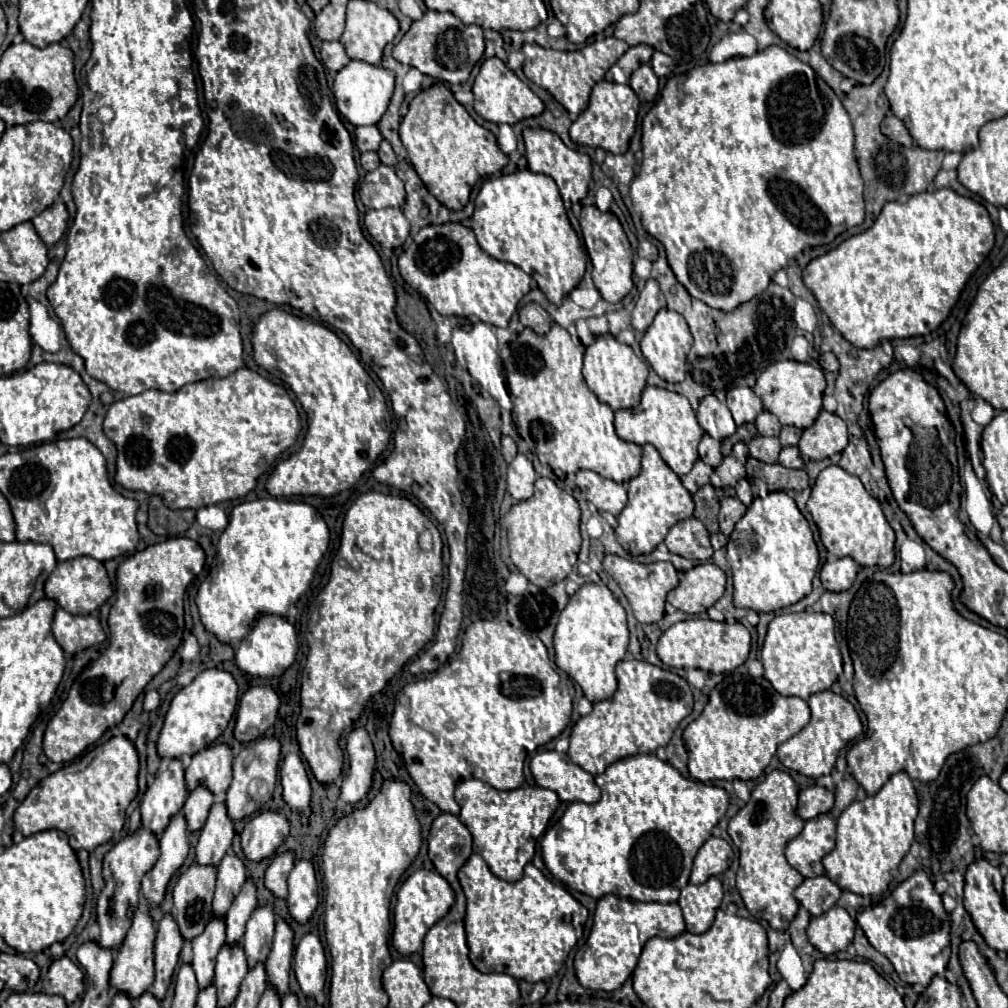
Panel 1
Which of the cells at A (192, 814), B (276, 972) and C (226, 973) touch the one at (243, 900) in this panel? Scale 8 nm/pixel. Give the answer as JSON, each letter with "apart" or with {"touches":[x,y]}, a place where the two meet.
{"A":"apart","B":"apart","C":{"touches":[232,943]}}

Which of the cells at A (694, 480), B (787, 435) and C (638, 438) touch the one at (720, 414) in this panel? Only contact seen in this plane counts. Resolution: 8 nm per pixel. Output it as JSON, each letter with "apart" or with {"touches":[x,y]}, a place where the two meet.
{"A":"apart","B":"apart","C":{"touches":[698,423]}}

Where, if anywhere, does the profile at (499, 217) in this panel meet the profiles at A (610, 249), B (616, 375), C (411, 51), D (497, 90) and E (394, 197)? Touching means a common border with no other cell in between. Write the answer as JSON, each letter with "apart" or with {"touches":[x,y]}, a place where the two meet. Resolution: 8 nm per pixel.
{"A":{"touches":[584,247]},"B":"apart","C":"apart","D":"apart","E":"apart"}

